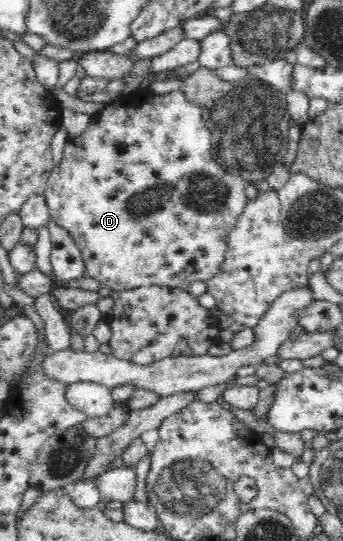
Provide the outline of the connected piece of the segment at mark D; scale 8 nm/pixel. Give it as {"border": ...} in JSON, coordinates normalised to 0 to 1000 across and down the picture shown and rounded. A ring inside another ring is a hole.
{"border":[[[417,165],[382,176],[350,174],[338,185],[289,203],[239,248],[222,255],[198,255],[198,262],[187,266],[181,296],[146,316],[125,359],[157,414],[192,423],[210,434],[233,457],[254,510],[292,523],[294,530],[353,538],[405,529],[461,527],[548,536],[566,521],[601,521],[636,503],[650,479],[650,462],[659,458],[656,436],[723,370],[714,360],[723,338],[711,329],[676,323],[636,301],[627,257],[589,226],[586,201],[551,190],[528,165],[490,174],[455,174]]]}

